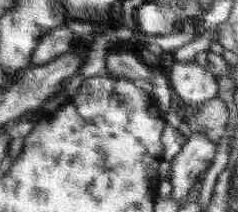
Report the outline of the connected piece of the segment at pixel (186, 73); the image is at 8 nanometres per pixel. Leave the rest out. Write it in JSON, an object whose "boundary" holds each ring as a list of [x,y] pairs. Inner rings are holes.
{"boundary":[[[198,62],[172,65],[169,85],[176,91],[180,105],[199,107],[204,101],[212,100],[218,92],[218,83],[213,68]]]}

